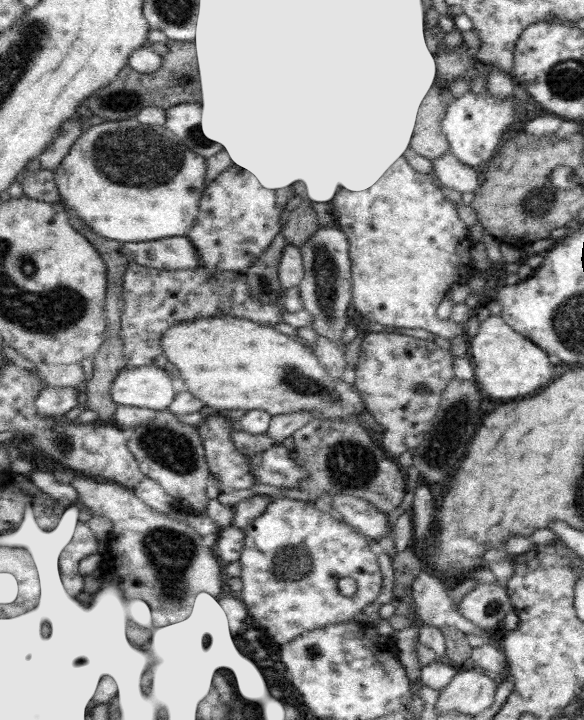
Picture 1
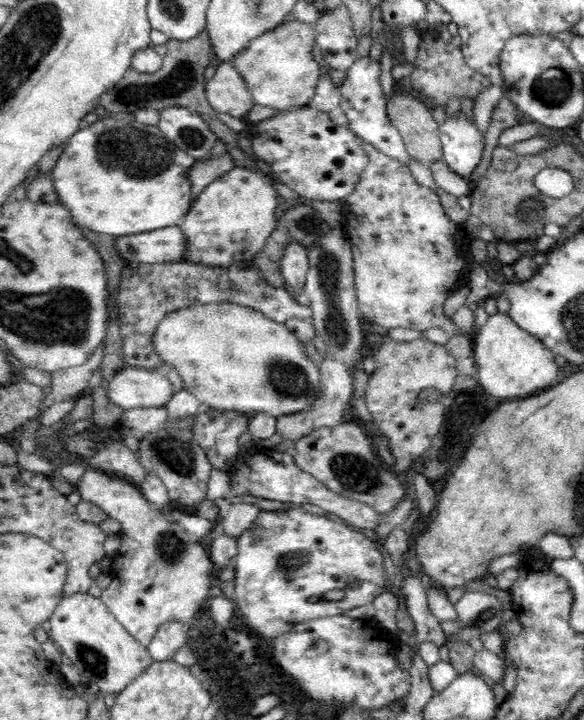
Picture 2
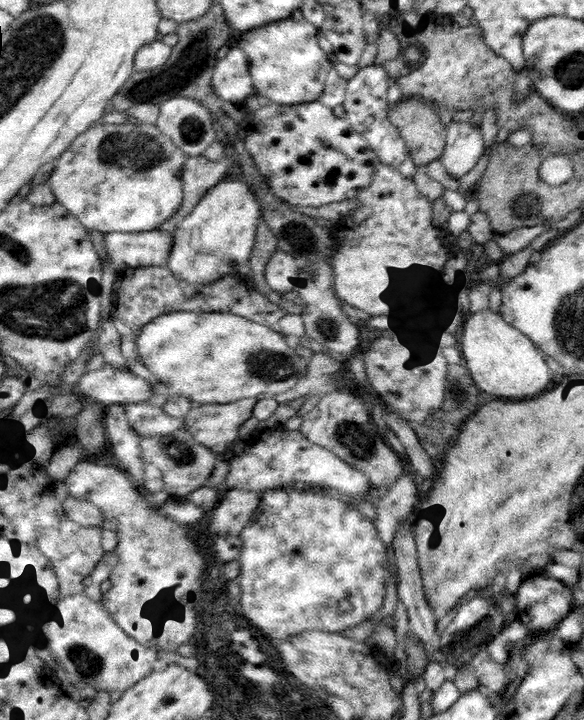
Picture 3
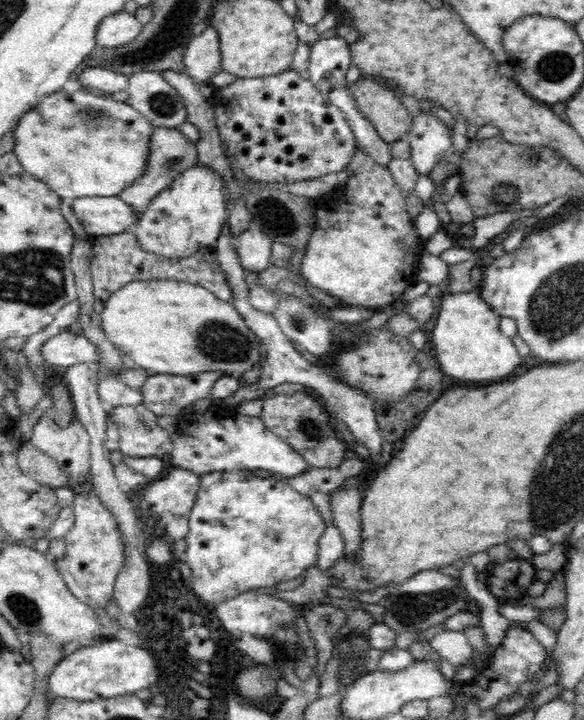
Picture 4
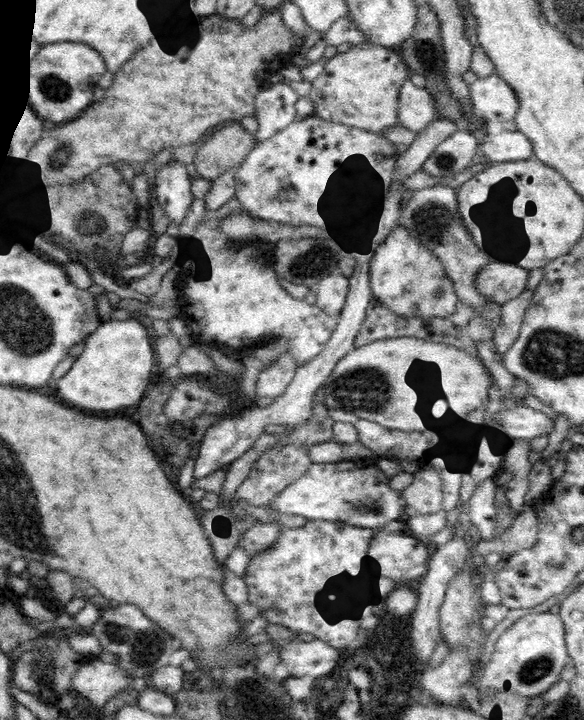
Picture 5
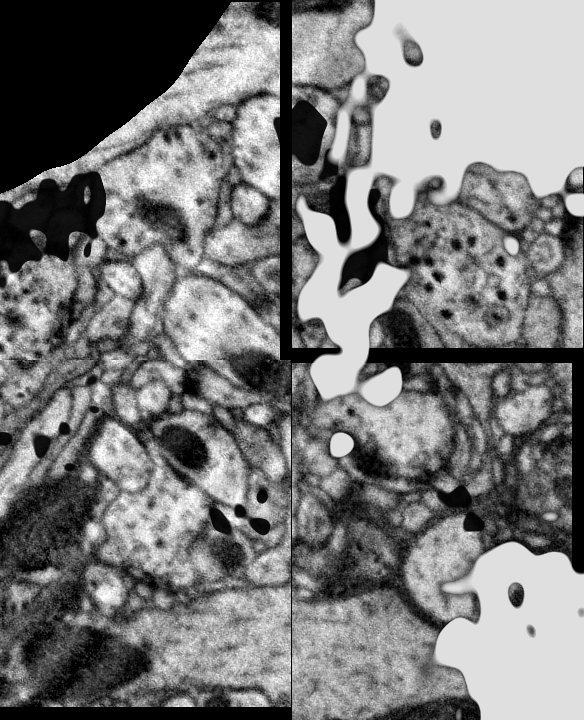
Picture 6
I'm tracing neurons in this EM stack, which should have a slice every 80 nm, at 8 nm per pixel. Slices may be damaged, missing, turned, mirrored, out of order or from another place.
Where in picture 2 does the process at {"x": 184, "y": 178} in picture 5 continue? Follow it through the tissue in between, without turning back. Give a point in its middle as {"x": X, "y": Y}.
{"x": 464, "y": 143}

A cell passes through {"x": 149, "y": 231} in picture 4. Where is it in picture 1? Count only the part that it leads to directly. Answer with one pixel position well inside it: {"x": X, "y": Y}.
{"x": 239, "y": 218}

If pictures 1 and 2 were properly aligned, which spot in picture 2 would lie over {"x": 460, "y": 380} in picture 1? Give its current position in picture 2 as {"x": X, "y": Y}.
{"x": 465, "y": 381}

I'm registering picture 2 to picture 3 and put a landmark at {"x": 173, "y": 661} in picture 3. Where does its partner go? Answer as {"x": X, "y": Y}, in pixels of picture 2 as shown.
{"x": 171, "y": 664}

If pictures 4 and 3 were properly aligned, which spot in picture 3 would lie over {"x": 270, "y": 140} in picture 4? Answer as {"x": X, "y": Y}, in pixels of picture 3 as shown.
{"x": 297, "y": 167}

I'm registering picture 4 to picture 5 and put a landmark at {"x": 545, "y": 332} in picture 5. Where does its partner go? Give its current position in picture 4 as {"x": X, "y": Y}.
{"x": 46, "y": 258}

